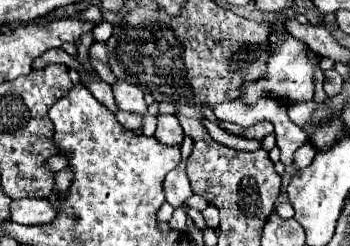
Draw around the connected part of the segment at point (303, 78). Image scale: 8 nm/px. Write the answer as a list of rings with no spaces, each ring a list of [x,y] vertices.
[[[272,31],[268,41],[270,41],[270,57],[266,61],[266,75],[254,83],[244,83],[240,101],[248,107],[256,105],[262,97],[280,99],[286,105],[312,101],[312,97],[314,97],[314,69],[320,63],[320,59],[308,57],[308,45],[304,41],[292,37],[290,33]]]

